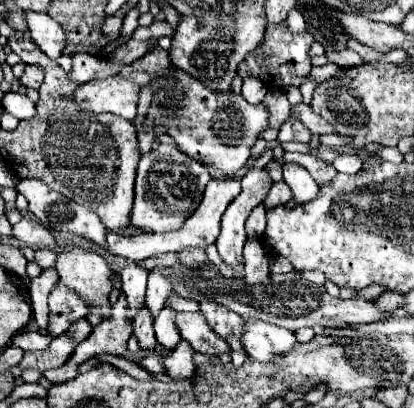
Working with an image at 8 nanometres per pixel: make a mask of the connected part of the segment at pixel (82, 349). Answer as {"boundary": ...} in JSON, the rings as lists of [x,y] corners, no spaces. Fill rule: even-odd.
{"boundary":[[[125,295],[119,297],[119,301],[113,305],[111,313],[113,313],[111,319],[101,321],[99,325],[95,325],[91,335],[77,345],[77,349],[73,351],[73,355],[67,359],[65,365],[47,371],[45,377],[51,379],[53,383],[63,383],[67,379],[77,377],[77,373],[79,373],[77,367],[81,363],[85,363],[87,359],[91,359],[91,357],[97,357],[97,355],[123,357],[127,353],[127,341],[133,333],[131,321],[127,319]],[[123,337],[125,337],[125,343],[123,343]]]}

